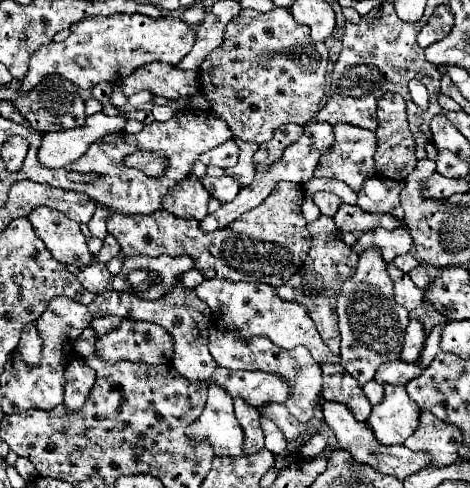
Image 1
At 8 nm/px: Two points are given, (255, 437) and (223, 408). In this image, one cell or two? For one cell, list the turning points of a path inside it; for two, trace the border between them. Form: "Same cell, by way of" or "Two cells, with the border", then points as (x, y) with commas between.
Two cells, with the border (234, 397), (234, 413), (236, 419), (239, 421), (239, 424), (241, 425), (241, 428), (243, 428), (243, 432), (246, 438), (246, 451), (249, 454)

